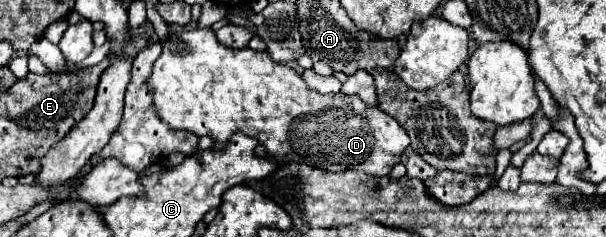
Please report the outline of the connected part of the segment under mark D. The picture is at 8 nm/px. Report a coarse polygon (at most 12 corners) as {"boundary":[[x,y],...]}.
{"boundary":[[212,28],[148,78],[174,130],[278,164],[388,176],[410,146],[378,106],[320,94]]}

